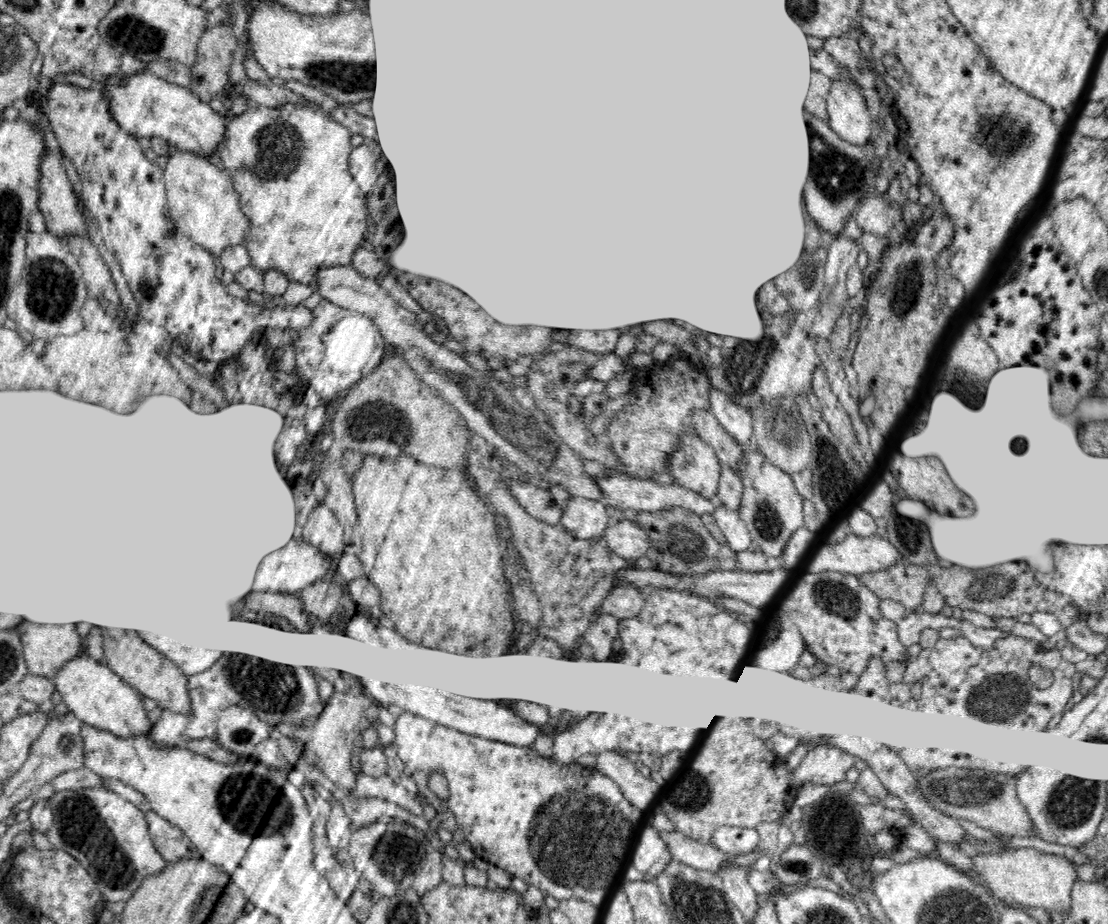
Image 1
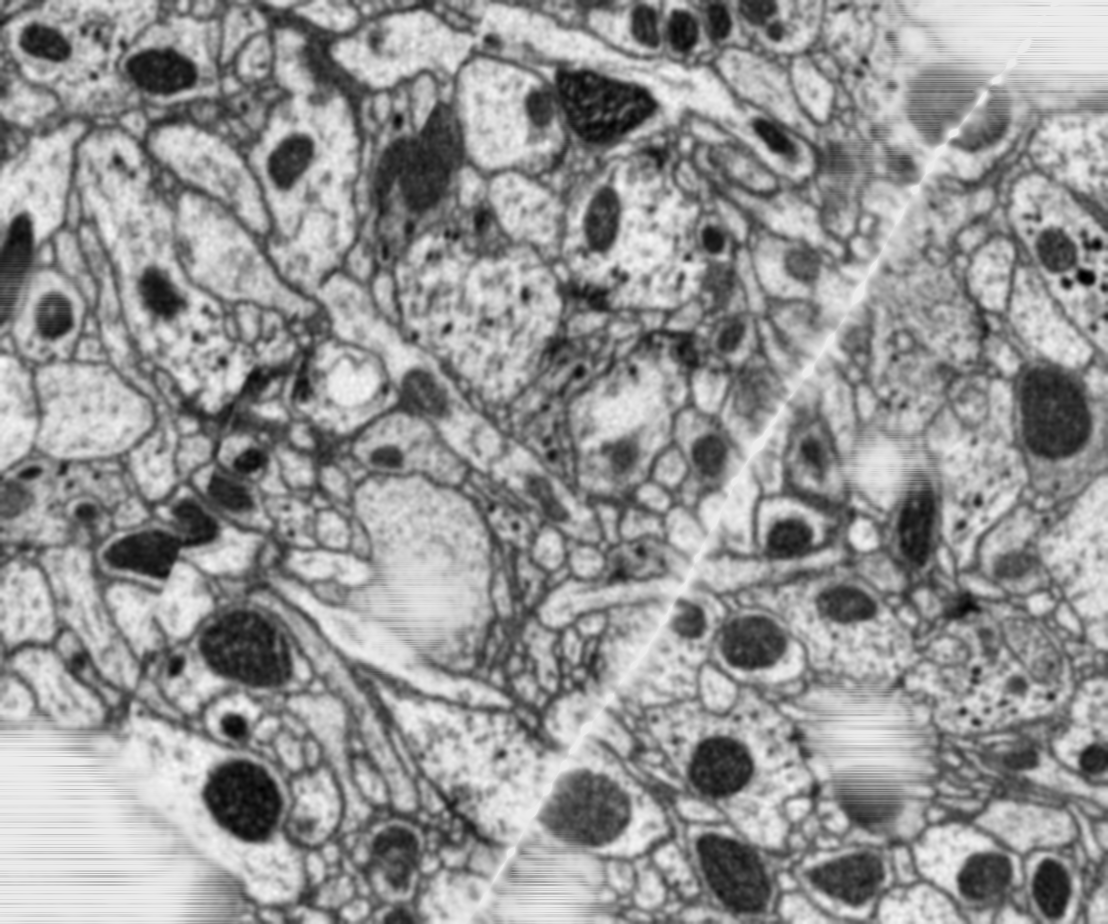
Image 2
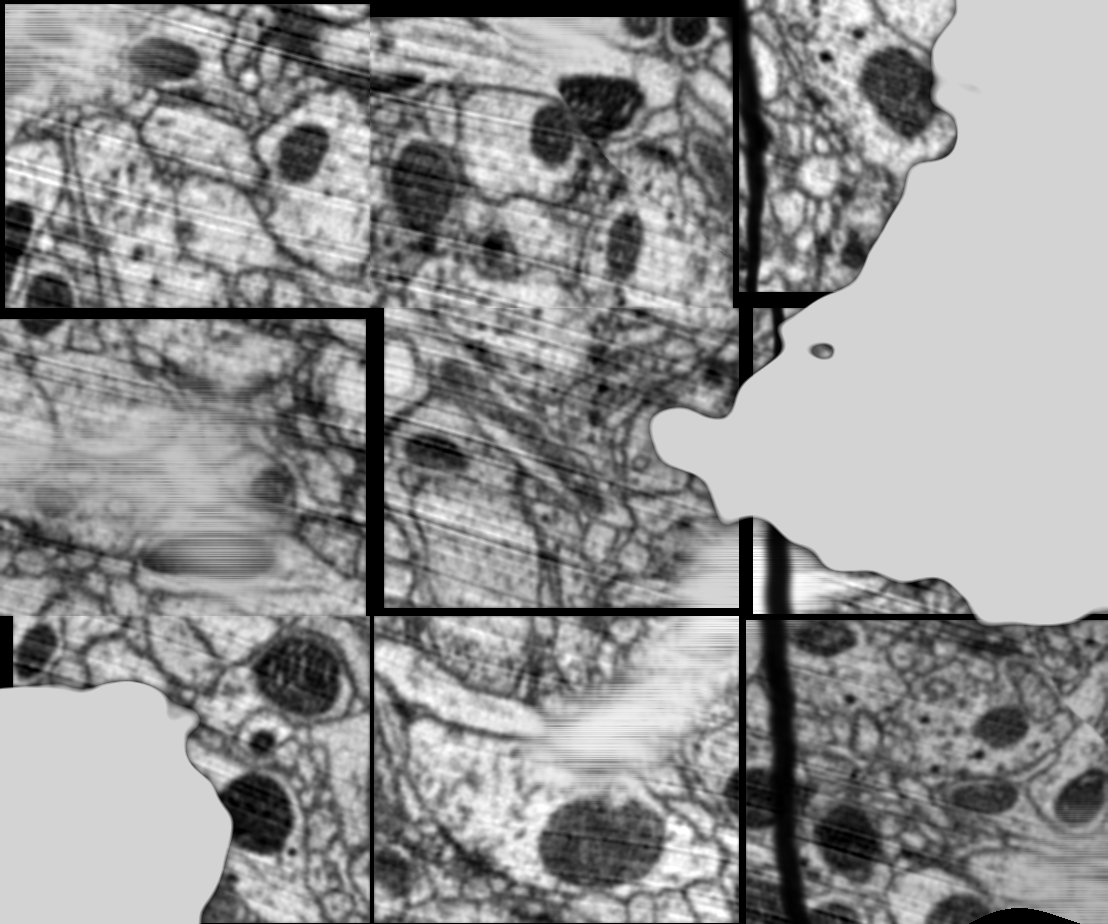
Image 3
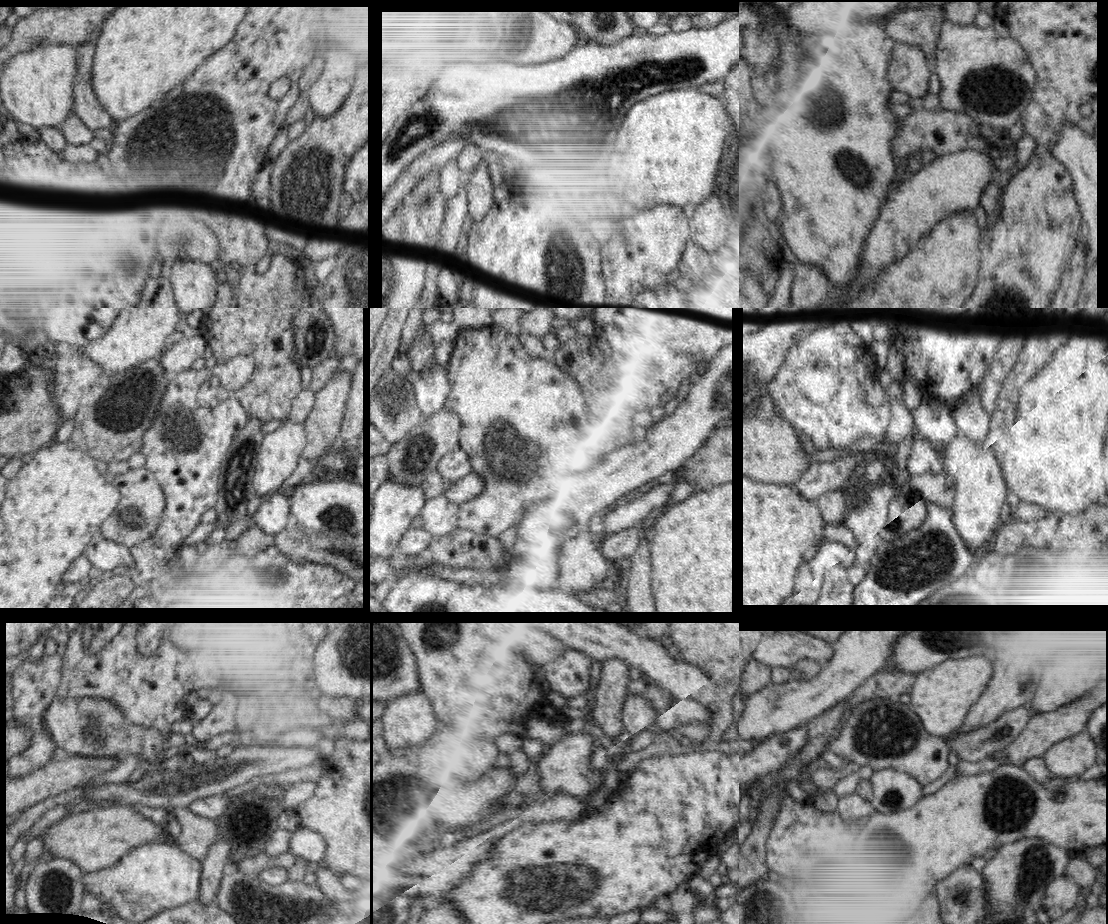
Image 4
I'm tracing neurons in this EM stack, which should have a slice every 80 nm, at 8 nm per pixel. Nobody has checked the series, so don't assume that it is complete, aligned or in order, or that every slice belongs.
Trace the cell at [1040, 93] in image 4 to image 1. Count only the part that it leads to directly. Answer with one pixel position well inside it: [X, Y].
[61, 6]

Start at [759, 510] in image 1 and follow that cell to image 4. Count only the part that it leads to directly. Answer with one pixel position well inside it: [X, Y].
[393, 506]

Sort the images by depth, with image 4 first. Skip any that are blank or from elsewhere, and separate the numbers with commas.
4, 2, 3, 1

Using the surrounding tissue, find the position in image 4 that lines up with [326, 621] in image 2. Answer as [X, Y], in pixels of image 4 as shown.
[813, 702]

